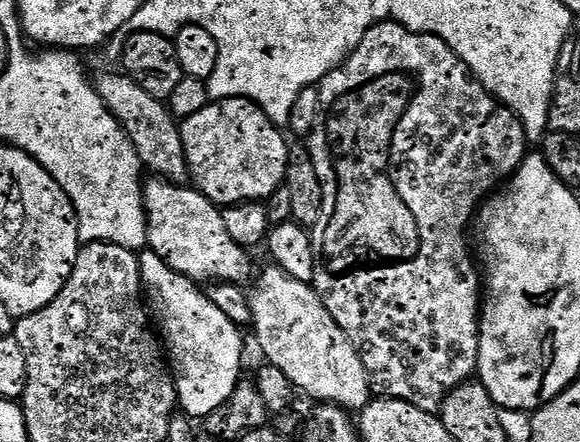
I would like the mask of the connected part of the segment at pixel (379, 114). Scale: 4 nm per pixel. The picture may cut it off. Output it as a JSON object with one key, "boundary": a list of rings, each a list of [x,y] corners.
{"boundary":[[[389,21],[378,23],[374,27],[368,29],[368,33],[360,41],[360,45],[346,58],[343,63],[330,71],[315,86],[304,89],[300,93],[300,97],[294,106],[294,112],[290,118],[290,127],[299,135],[301,146],[305,147],[307,153],[312,157],[312,165],[316,165],[316,173],[322,175],[322,188],[324,189],[324,209],[320,213],[320,221],[312,229],[312,238],[314,241],[314,253],[318,256],[316,261],[316,273],[314,274],[313,288],[317,291],[318,296],[322,299],[322,304],[329,309],[332,317],[336,321],[336,325],[340,325],[340,329],[344,329],[344,333],[352,341],[352,345],[360,352],[362,360],[365,363],[365,369],[370,378],[370,386],[379,396],[387,399],[399,399],[405,403],[416,405],[416,409],[424,409],[435,413],[441,412],[442,402],[448,398],[450,392],[456,390],[460,384],[475,378],[478,369],[478,332],[480,330],[480,275],[474,271],[474,259],[470,256],[470,243],[466,240],[466,226],[471,226],[472,220],[475,218],[476,212],[479,210],[480,204],[497,188],[499,185],[505,184],[511,174],[522,166],[522,160],[528,154],[528,140],[526,138],[526,130],[524,125],[516,117],[516,113],[512,113],[512,109],[503,107],[479,79],[470,72],[470,66],[455,53],[445,41],[438,35],[425,35],[419,31],[408,29],[399,23],[391,23]]]}

